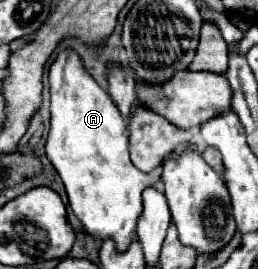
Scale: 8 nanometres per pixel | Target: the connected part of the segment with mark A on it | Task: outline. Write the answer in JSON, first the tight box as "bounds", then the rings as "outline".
{"bounds":[45,51,161,251],"outline":[[[61,51],[57,55],[57,59],[49,67],[49,85],[51,85],[51,129],[49,129],[49,137],[45,145],[47,159],[57,169],[59,177],[63,179],[71,209],[83,223],[85,231],[99,239],[111,237],[117,249],[125,251],[129,243],[133,241],[137,217],[143,209],[141,191],[147,185],[153,185],[160,180],[161,166],[149,175],[149,173],[139,171],[131,163],[129,149],[127,149],[127,123],[121,111],[117,109],[117,105],[113,103],[113,99],[109,97],[109,93],[85,69],[77,51]]]}

